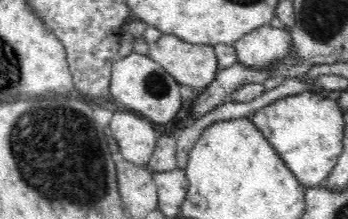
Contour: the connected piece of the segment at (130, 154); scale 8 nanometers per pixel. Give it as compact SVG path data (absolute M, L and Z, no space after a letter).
M124 110L116 112L109 127L120 147L120 157L136 166L148 167L158 142L158 132L150 120Z

